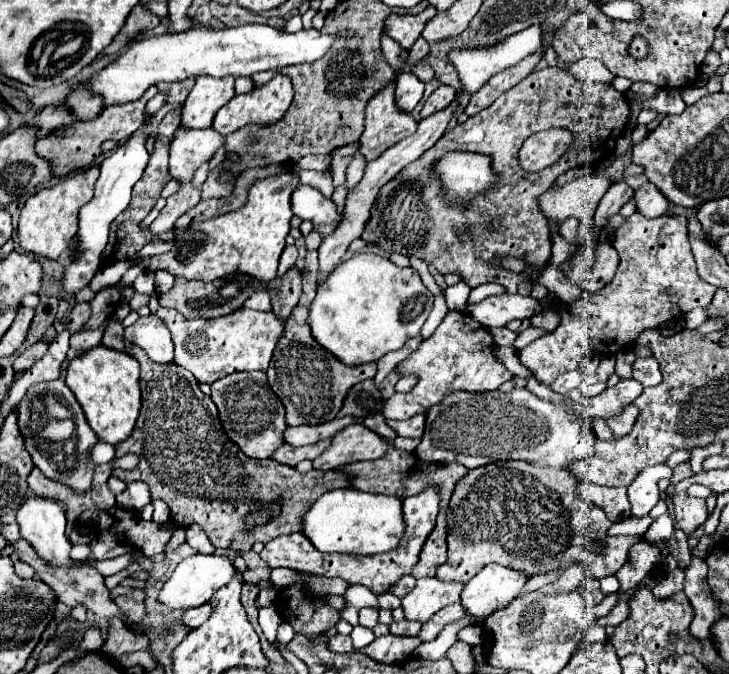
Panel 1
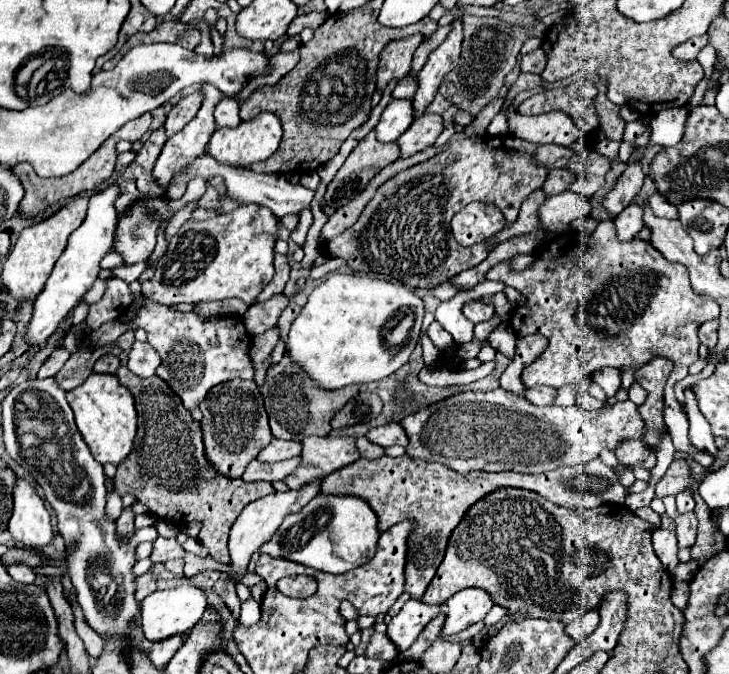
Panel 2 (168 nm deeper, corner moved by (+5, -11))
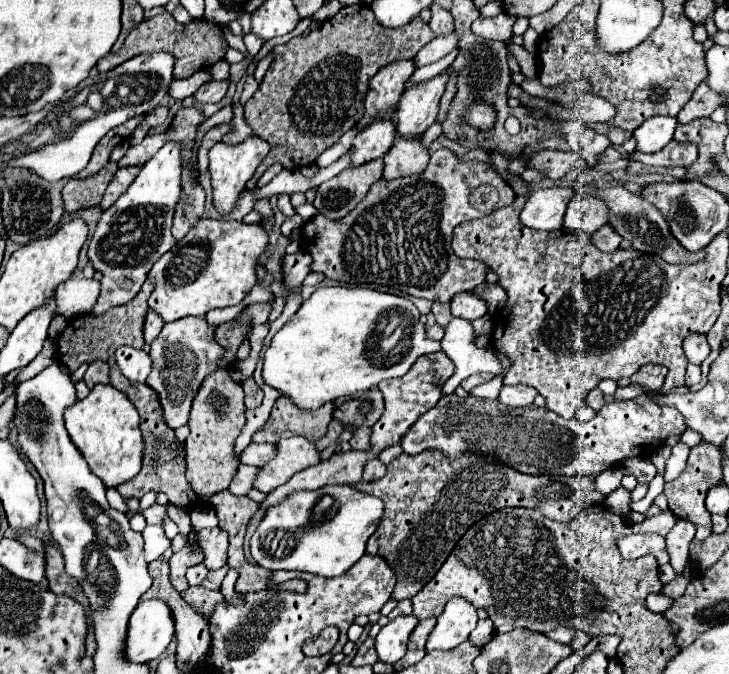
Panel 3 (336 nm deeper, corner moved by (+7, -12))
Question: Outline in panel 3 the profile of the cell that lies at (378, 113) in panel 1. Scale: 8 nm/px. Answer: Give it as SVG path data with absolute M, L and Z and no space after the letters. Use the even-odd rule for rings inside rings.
M383 158L363 164L363 168L343 170L329 182L323 182L315 194L315 208L329 220L341 220L349 214L369 192L369 188L383 176Z

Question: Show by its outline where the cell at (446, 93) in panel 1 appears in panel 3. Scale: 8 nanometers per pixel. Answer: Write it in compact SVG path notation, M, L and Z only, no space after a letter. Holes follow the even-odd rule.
M395 138L391 150L383 158L385 180L417 176L427 168L429 152L423 148L421 140L399 140Z

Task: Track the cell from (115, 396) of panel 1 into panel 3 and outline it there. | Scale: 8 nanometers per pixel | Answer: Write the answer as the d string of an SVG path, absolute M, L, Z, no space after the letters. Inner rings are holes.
M97 384L85 400L79 400L65 410L63 420L71 442L89 464L89 470L101 478L105 488L117 488L119 484L125 484L139 474L145 450L139 428L139 414L127 396L123 396L123 392L111 388L109 384Z

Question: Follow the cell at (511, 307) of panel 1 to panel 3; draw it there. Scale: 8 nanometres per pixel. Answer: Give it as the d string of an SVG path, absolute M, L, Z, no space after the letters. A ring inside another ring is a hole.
M459 292L459 296L453 296L451 300L451 312L457 318L477 320L487 314L487 302L473 292Z

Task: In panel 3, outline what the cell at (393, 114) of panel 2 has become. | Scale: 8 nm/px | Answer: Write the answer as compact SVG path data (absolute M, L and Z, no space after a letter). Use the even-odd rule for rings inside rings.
M385 120L385 122L375 122L371 126L367 126L363 132L359 132L353 138L351 144L351 162L349 168L357 168L369 160L381 158L387 154L387 150L391 148L395 140L395 124L393 120Z

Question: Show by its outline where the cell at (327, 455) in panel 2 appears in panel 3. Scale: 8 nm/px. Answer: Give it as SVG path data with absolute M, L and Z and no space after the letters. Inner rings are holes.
M299 436L279 440L275 446L277 446L277 456L259 468L257 478L253 482L253 488L263 494L273 492L277 486L291 480L293 474L321 460L319 452L315 450L315 444Z

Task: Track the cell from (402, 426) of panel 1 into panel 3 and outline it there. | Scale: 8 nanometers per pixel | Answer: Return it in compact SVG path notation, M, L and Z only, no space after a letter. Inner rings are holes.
M351 426L353 428L353 438L349 440L349 444L351 444L351 448L355 448L355 450L363 450L363 448L367 448L367 444L369 444L369 438L371 438L371 430L367 428L367 426Z

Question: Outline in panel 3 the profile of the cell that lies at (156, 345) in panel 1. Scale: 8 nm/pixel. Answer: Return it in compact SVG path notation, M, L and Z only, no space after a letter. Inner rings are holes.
M121 346L117 350L117 366L131 382L145 382L151 372L151 358L143 350Z

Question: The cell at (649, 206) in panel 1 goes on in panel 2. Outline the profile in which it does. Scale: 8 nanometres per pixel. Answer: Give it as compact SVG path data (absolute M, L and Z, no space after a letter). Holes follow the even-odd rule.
M629 203L617 217L615 217L617 235L621 241L631 241L643 229L643 207L637 203Z

